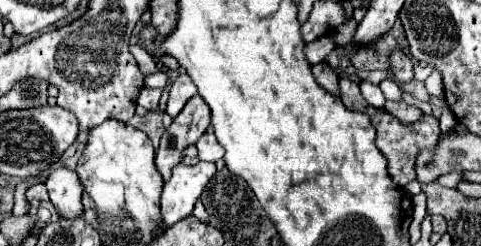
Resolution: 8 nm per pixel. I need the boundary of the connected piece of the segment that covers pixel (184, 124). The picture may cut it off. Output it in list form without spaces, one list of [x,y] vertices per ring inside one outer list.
[[[191,97],[183,111],[173,119],[171,127],[163,133],[155,155],[155,165],[165,181],[171,177],[171,167],[175,167],[183,159],[183,149],[187,145],[195,145],[197,139],[207,131],[209,123],[211,113],[203,97]]]

